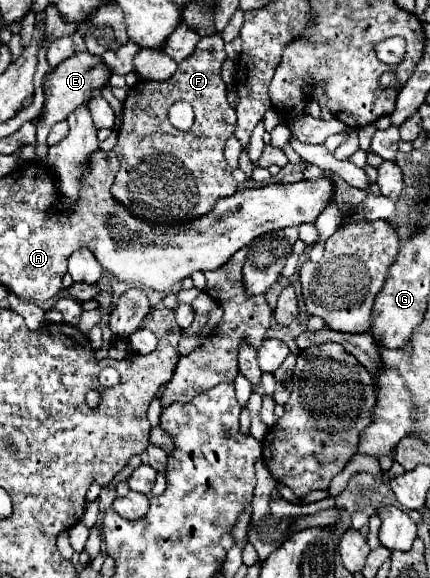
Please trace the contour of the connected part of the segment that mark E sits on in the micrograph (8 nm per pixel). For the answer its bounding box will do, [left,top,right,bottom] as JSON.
[35,51,112,166]

